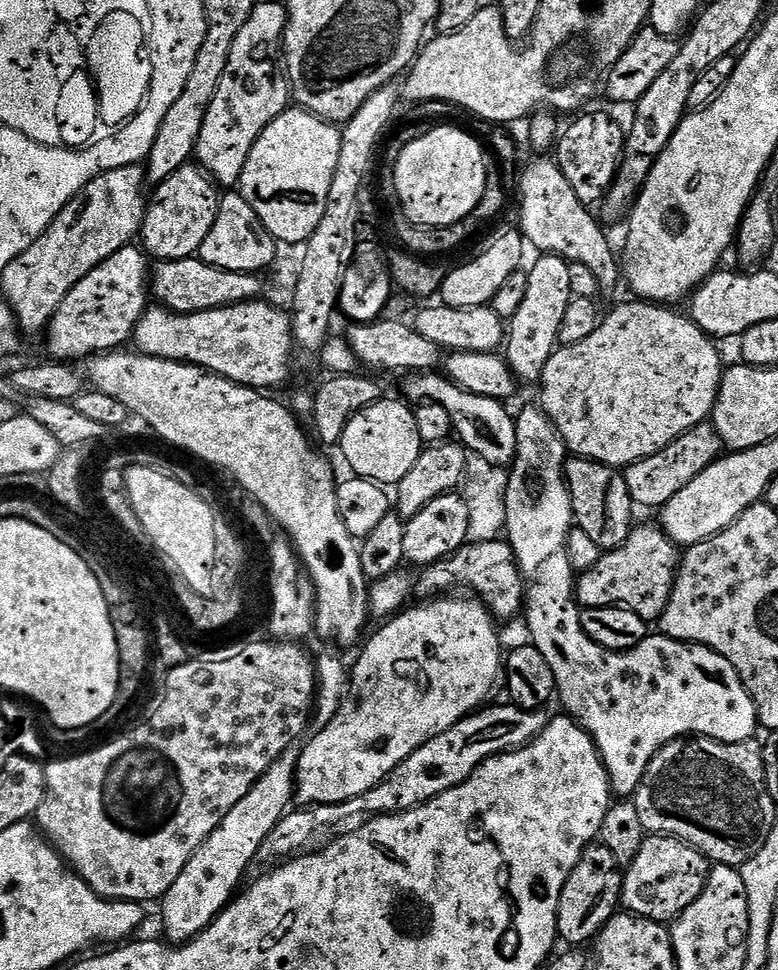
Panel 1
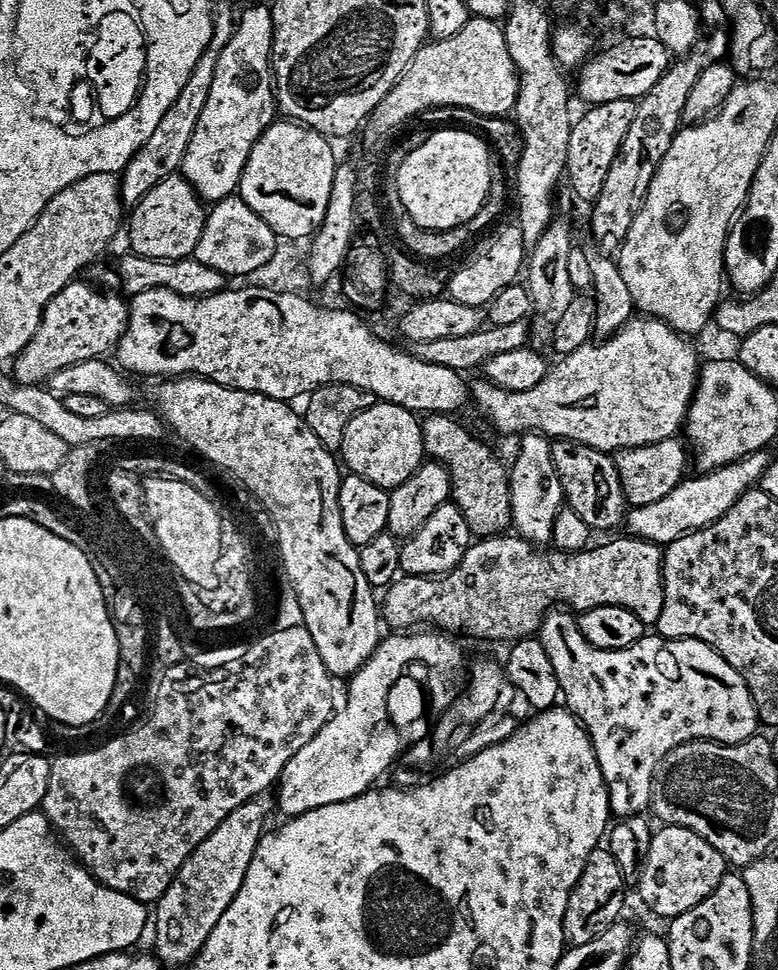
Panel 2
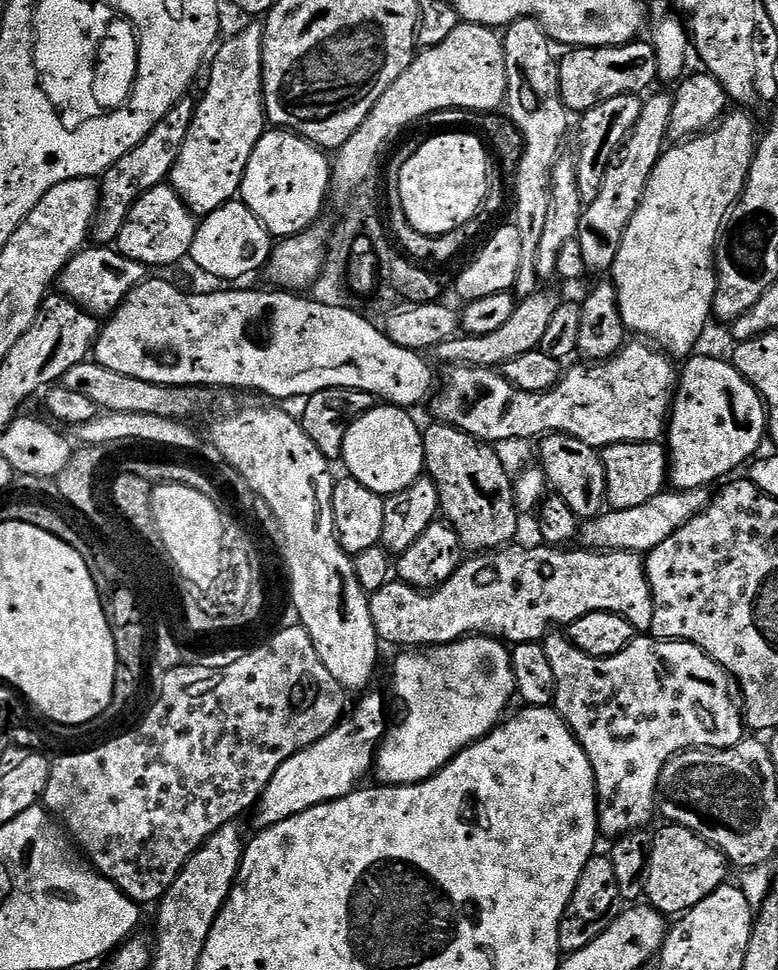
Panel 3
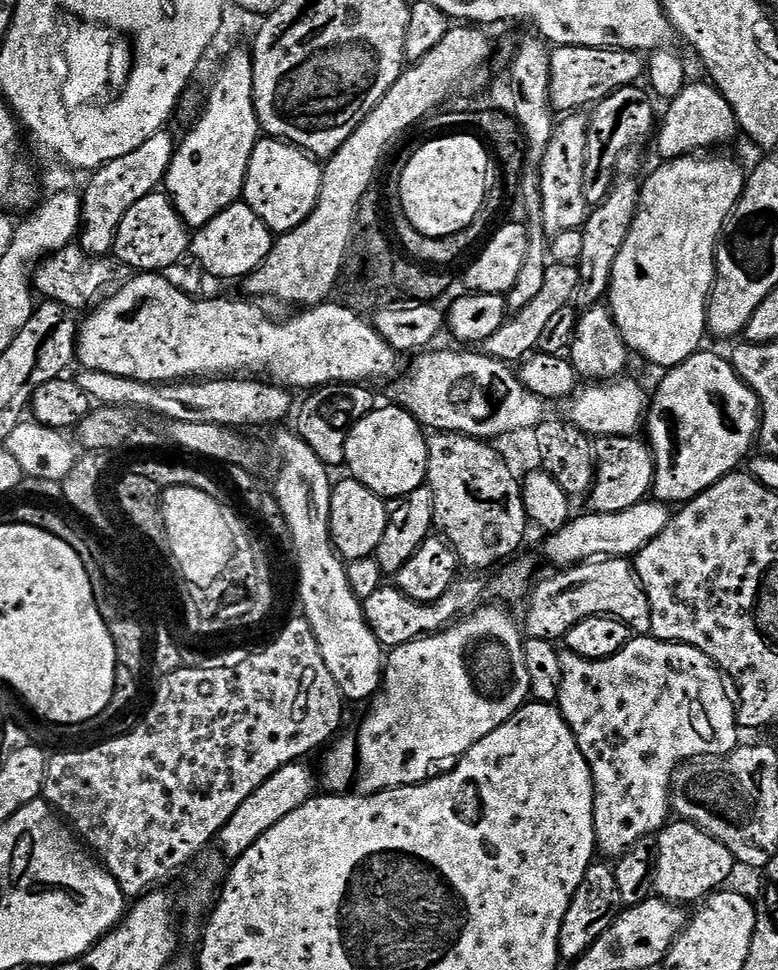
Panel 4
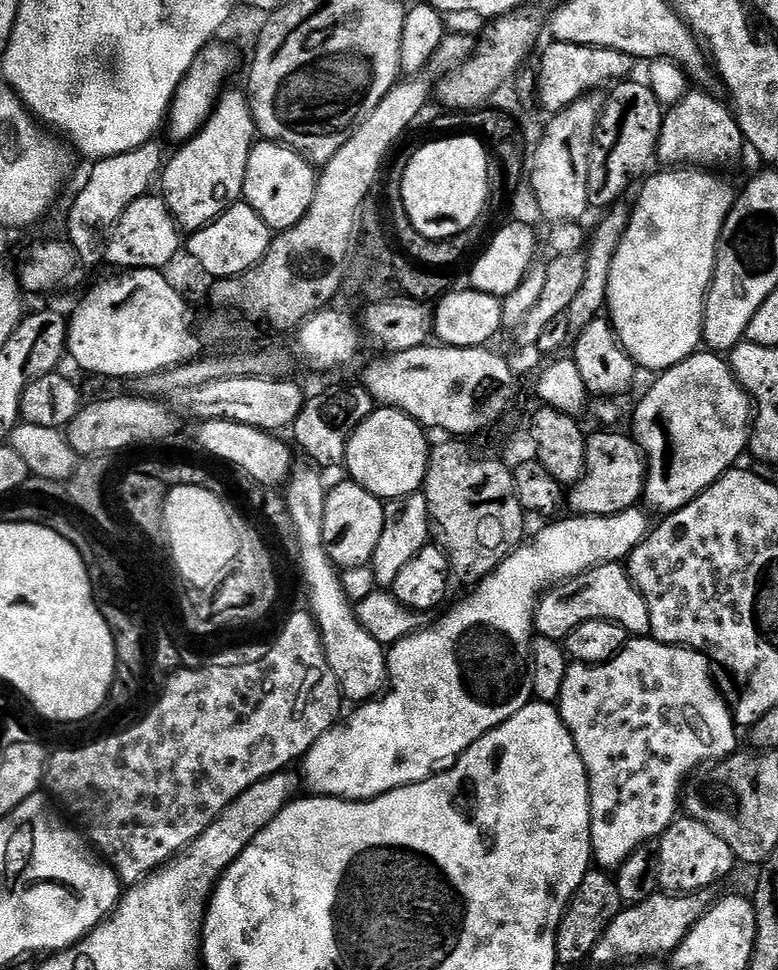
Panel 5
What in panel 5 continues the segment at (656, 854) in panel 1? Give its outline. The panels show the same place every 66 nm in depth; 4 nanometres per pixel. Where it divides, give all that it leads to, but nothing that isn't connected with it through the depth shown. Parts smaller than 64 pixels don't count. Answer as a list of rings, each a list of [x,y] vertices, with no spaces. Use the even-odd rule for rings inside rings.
[[[691,818],[673,820],[664,835],[659,837],[658,851],[660,853],[660,887],[668,894],[700,894],[711,884],[724,880],[732,872],[732,867],[738,864],[736,855],[702,822]]]

